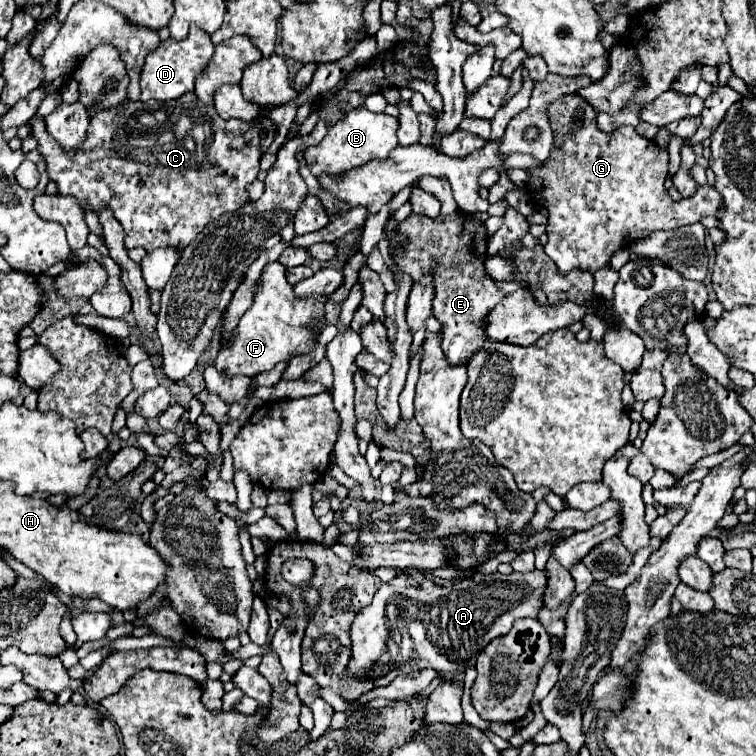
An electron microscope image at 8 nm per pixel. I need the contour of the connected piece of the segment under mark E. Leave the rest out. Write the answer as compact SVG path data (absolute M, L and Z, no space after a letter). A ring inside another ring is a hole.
M461 210L451 216L437 218L411 214L399 224L399 234L407 238L407 246L397 256L397 266L403 268L403 272L411 274L413 280L419 280L425 274L433 276L433 316L443 326L441 346L447 362L451 366L467 364L485 342L485 316L505 296L497 290L495 282L483 272L483 258L487 256L485 226Z

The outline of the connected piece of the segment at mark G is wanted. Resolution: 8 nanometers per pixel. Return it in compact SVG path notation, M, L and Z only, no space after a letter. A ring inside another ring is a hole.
M567 94L555 100L547 108L547 116L553 130L553 148L549 158L541 166L527 170L529 174L527 190L531 194L531 200L535 200L537 204L545 202L549 218L547 224L549 242L545 244L545 254L557 264L559 272L567 274L575 268L595 272L609 264L617 248L627 246L627 236L649 236L651 232L657 230L673 230L685 224L699 222L701 216L707 214L715 216L723 208L719 192L711 186L701 186L691 198L681 198L677 202L671 200L663 186L669 168L669 154L655 142L639 136L633 126L619 126L611 134L601 132L597 128L597 112L579 94ZM595 250L601 250L599 252L599 256L603 256L603 260L599 260L601 264L593 262Z

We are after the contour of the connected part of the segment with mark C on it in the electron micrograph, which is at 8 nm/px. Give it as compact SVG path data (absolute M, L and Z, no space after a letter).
M187 92L173 102L131 102L97 112L87 128L87 140L75 152L63 152L55 140L47 134L43 118L33 116L29 120L31 136L39 142L37 150L47 162L47 172L57 182L61 194L75 196L81 204L91 204L97 212L101 204L113 208L117 222L125 230L127 250L141 246L147 252L155 248L179 248L183 250L195 236L221 214L235 212L239 202L249 202L247 186L259 174L259 158L269 148L277 134L277 124L269 118L255 122L223 120L213 106L201 104L201 100Z

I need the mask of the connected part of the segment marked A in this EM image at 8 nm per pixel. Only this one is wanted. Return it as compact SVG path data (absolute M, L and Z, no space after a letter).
M545 570L527 574L481 574L451 584L447 588L435 586L429 576L413 574L399 576L383 584L373 602L363 608L349 630L351 658L347 672L341 676L343 686L339 696L345 702L355 702L367 688L347 688L349 680L369 680L373 688L387 686L395 676L409 674L423 668L433 668L439 674L457 674L471 668L479 652L495 638L505 636L515 620L537 618L543 606L547 586Z

